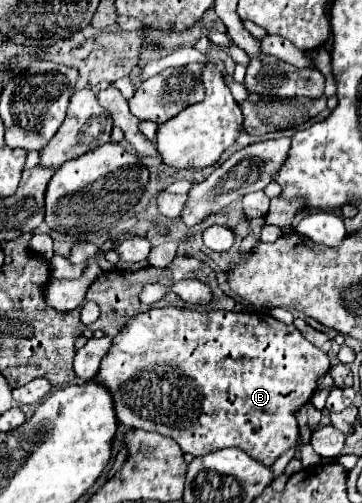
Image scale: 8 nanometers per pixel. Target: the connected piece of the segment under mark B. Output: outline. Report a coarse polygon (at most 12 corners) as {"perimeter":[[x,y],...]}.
{"perimeter":[[150,308],[94,382],[118,422],[272,466],[330,368],[260,312]]}

